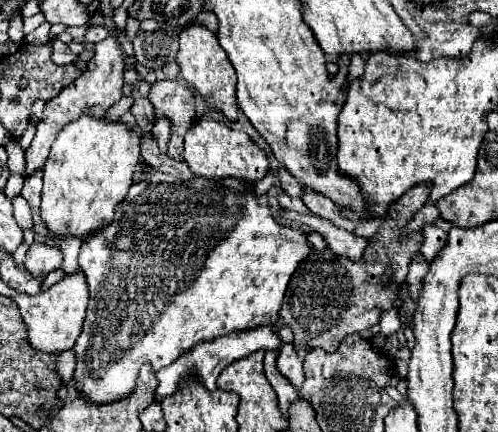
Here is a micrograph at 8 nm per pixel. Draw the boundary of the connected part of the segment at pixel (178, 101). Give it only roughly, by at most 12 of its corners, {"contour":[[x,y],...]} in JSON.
{"contour":[[158,81],[148,99],[172,125],[168,157],[182,161],[192,125],[192,89]]}

